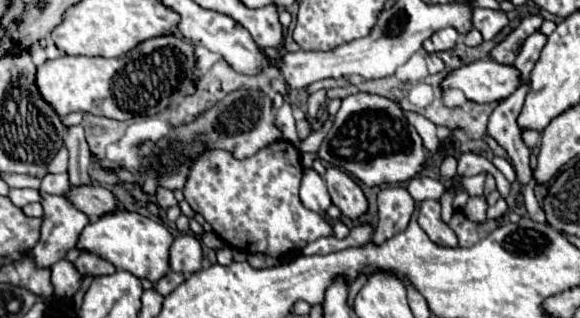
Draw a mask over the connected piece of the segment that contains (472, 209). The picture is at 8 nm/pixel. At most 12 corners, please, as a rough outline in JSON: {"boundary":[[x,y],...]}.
{"boundary":[[474,196],[464,206],[464,214],[474,222],[486,220],[484,196]]}

